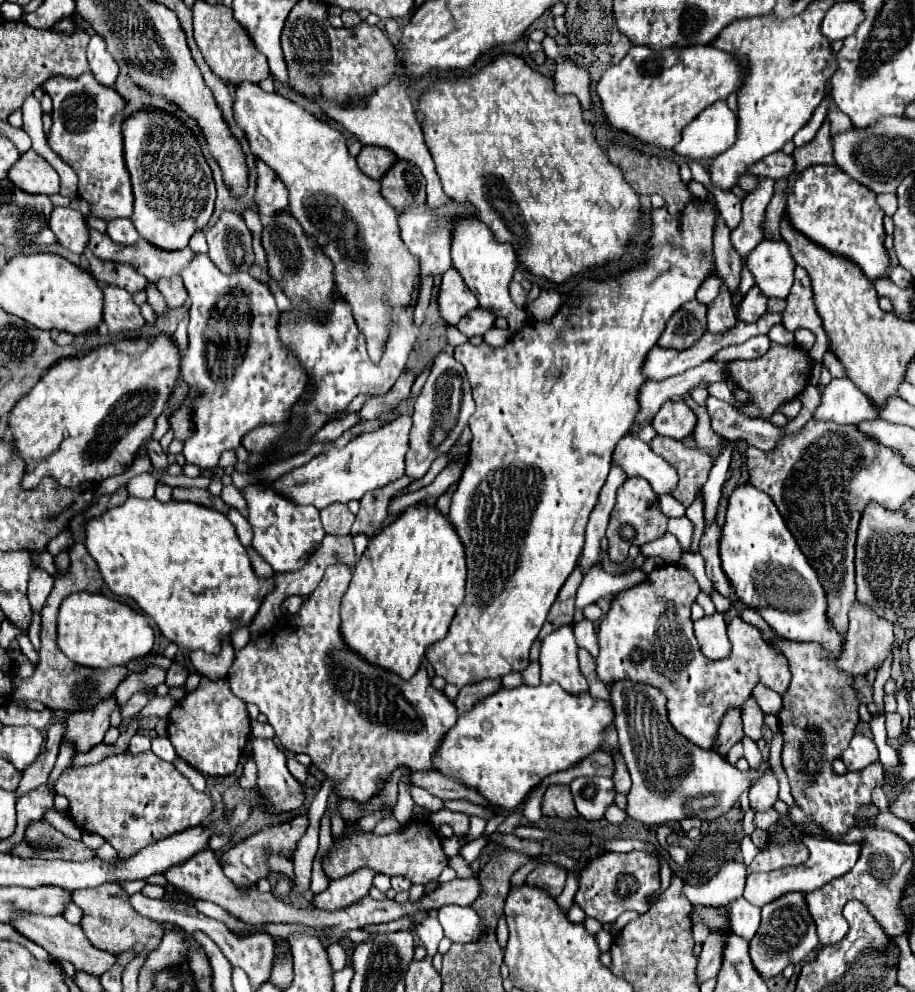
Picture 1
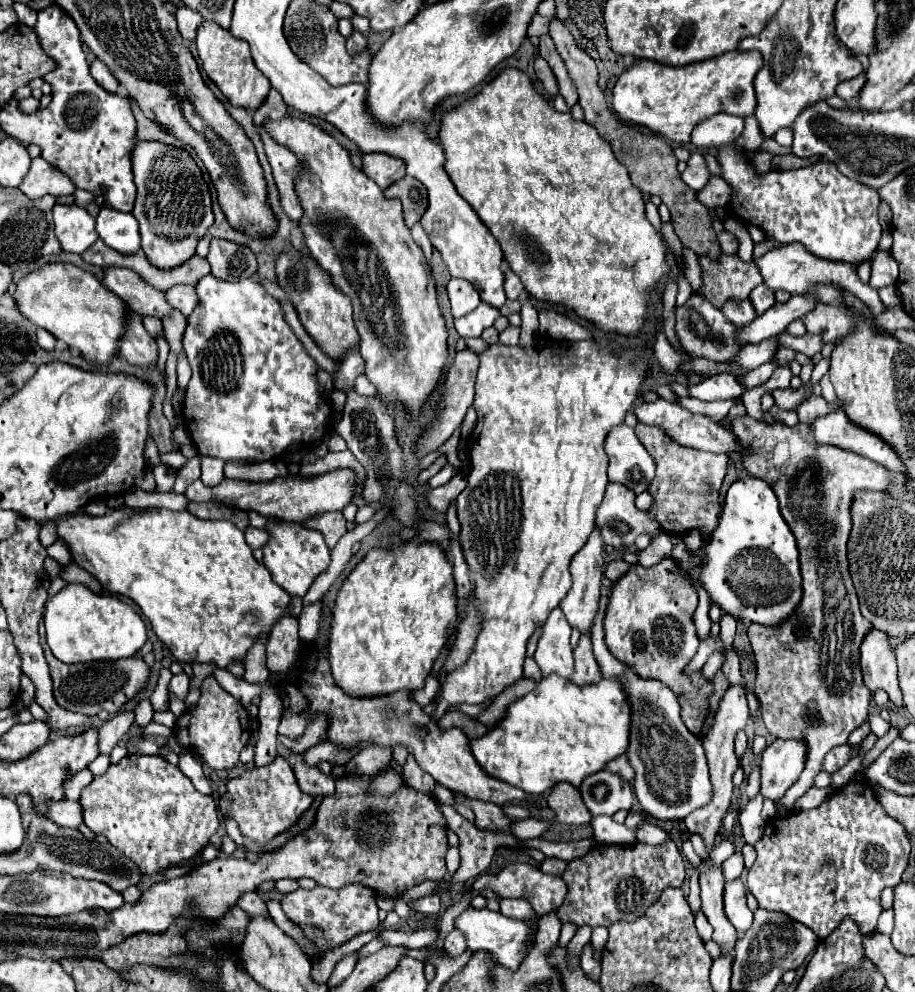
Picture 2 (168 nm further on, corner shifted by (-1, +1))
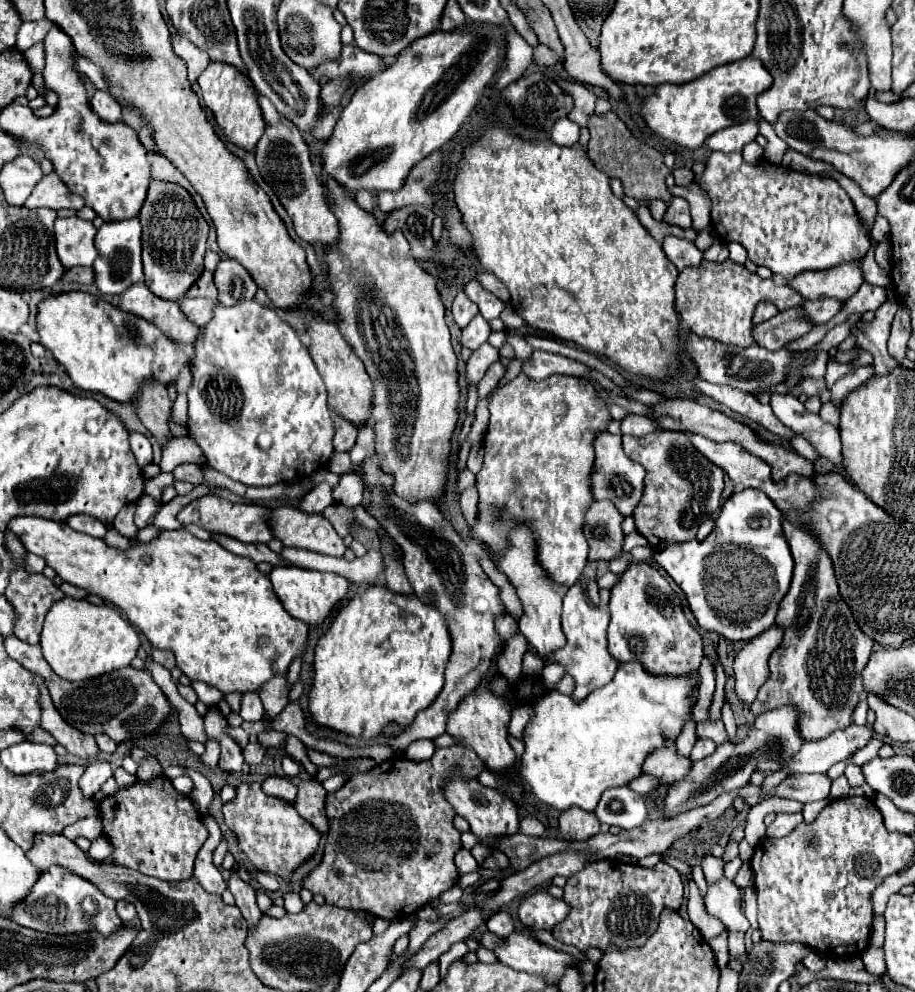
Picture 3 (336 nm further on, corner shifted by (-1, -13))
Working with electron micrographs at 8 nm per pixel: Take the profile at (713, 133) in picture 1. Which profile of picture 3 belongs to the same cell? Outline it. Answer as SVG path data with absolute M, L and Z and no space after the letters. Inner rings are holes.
M747 121L741 125L733 125L727 127L725 131L717 131L713 133L705 145L711 151L723 151L723 153L731 153L731 151L741 151L749 141L753 141L757 137L757 123L755 121Z

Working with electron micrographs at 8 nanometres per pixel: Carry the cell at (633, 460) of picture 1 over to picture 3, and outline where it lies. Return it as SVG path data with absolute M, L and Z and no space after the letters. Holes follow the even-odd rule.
M599 433L595 439L595 471L593 471L593 495L597 501L609 499L615 503L615 507L625 515L631 517L637 503L643 495L643 481L645 481L645 469L639 463L633 463L623 447L621 447L621 435L611 433Z

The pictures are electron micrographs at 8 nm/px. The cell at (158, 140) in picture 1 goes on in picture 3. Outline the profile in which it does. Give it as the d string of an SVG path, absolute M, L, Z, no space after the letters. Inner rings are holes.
M151 179L149 183L147 199L141 207L139 219L143 225L145 285L161 299L179 301L203 273L203 255L207 249L209 225L187 189L157 179Z

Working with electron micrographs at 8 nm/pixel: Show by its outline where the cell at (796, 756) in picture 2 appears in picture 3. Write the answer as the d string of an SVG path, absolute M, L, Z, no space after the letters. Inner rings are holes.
M849 725L843 731L833 731L819 741L807 741L793 759L787 759L781 767L789 769L789 775L825 773L837 761L849 759L857 749L865 747L873 737L871 727Z

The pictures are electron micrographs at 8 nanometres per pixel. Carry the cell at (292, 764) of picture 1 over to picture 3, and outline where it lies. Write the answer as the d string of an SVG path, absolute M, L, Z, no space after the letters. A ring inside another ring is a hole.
M301 781L297 799L295 799L295 809L303 819L307 819L319 833L327 831L327 817L325 817L325 797L327 791L321 787L319 781Z

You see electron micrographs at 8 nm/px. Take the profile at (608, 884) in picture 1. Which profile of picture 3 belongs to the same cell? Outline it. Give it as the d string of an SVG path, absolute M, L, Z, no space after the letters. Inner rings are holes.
M591 861L577 875L567 879L563 899L571 905L565 921L553 927L553 937L579 951L597 947L641 947L655 933L663 907L679 909L683 903L683 879L677 869L667 863L657 863L653 869L621 863L621 861Z

